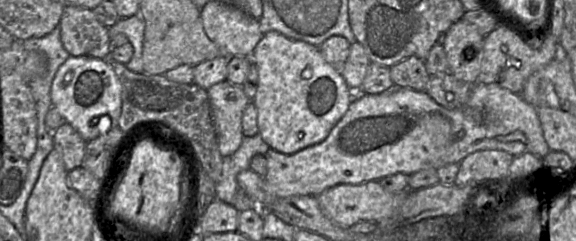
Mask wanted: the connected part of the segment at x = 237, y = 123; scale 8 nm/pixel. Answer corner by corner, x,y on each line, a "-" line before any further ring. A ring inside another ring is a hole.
227,80
212,85
206,91
218,149
221,156
226,157
233,154
241,145
244,137
242,115
251,100
241,86

